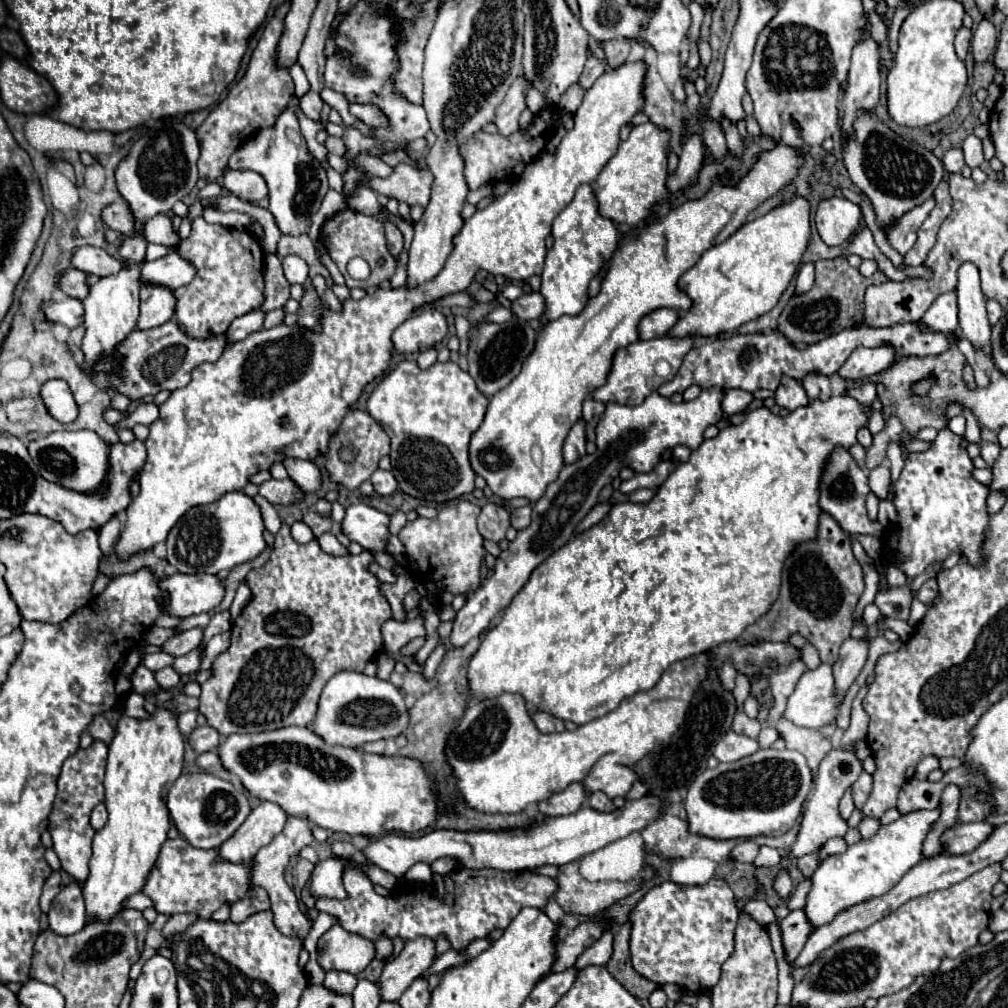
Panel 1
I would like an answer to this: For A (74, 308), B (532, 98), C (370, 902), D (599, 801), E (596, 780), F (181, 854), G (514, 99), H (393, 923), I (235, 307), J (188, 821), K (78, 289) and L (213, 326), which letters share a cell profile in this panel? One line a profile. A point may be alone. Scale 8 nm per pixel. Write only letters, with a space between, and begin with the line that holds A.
A
B
C H
D
E
F
G
I L
J
K

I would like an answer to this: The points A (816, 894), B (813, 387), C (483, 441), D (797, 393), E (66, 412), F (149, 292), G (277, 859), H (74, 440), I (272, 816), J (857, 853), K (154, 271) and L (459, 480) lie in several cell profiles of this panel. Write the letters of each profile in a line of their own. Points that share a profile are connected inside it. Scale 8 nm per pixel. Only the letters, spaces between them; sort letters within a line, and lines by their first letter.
A J
B
C
D
E
F
G
H
I
K
L

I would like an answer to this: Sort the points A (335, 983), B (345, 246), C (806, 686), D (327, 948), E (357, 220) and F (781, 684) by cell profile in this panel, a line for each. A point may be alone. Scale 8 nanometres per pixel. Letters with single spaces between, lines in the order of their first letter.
A
B E
C
D
F

